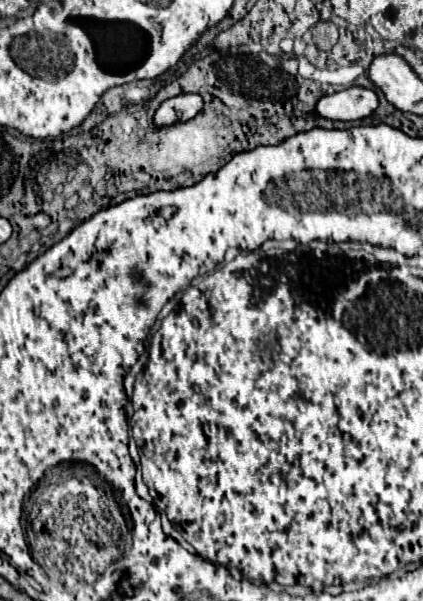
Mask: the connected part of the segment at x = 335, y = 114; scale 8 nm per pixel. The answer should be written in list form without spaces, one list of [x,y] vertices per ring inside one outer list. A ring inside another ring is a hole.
[[[348,87],[344,91],[322,97],[316,103],[316,111],[326,119],[338,121],[358,121],[372,115],[380,101],[376,91],[366,87]]]

